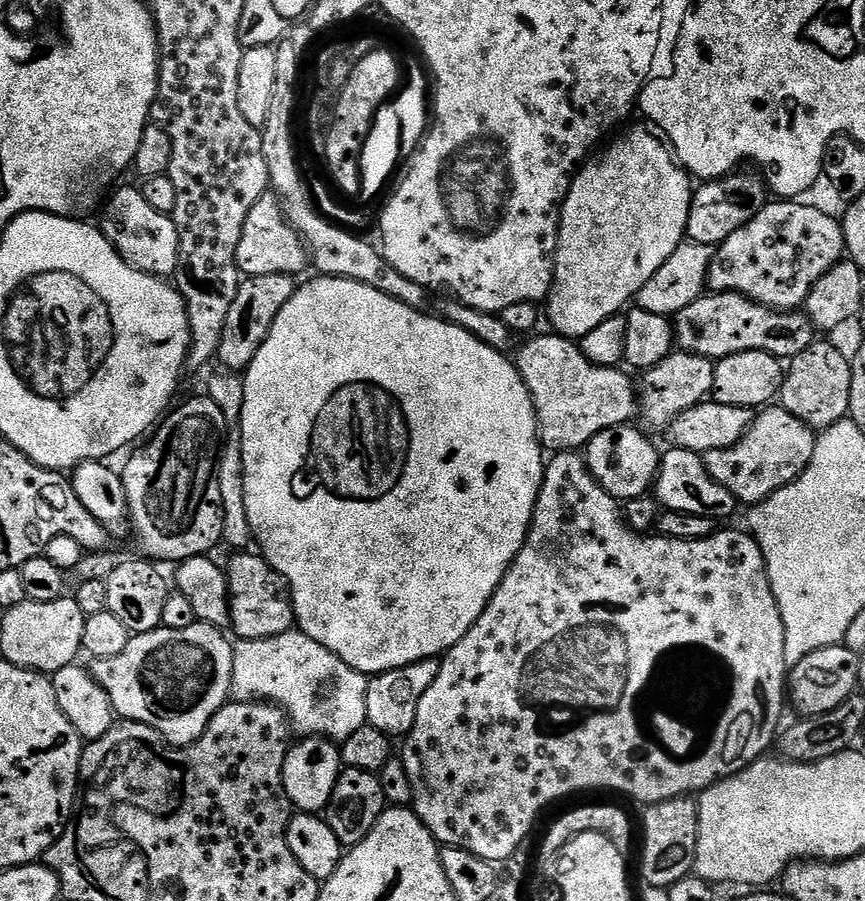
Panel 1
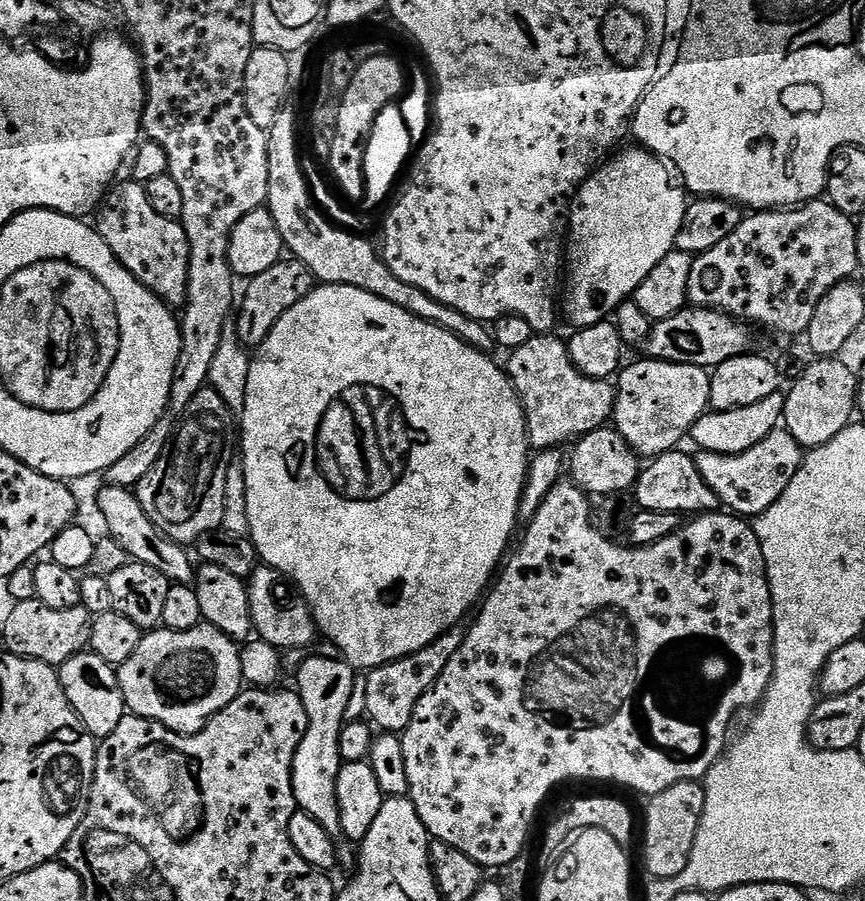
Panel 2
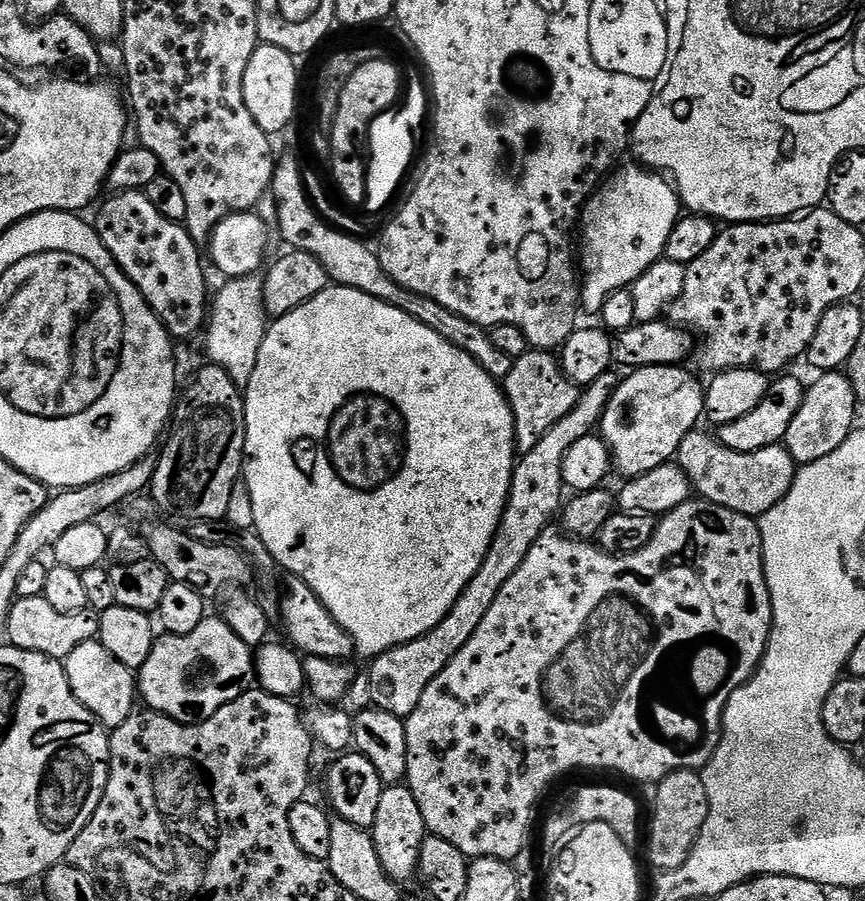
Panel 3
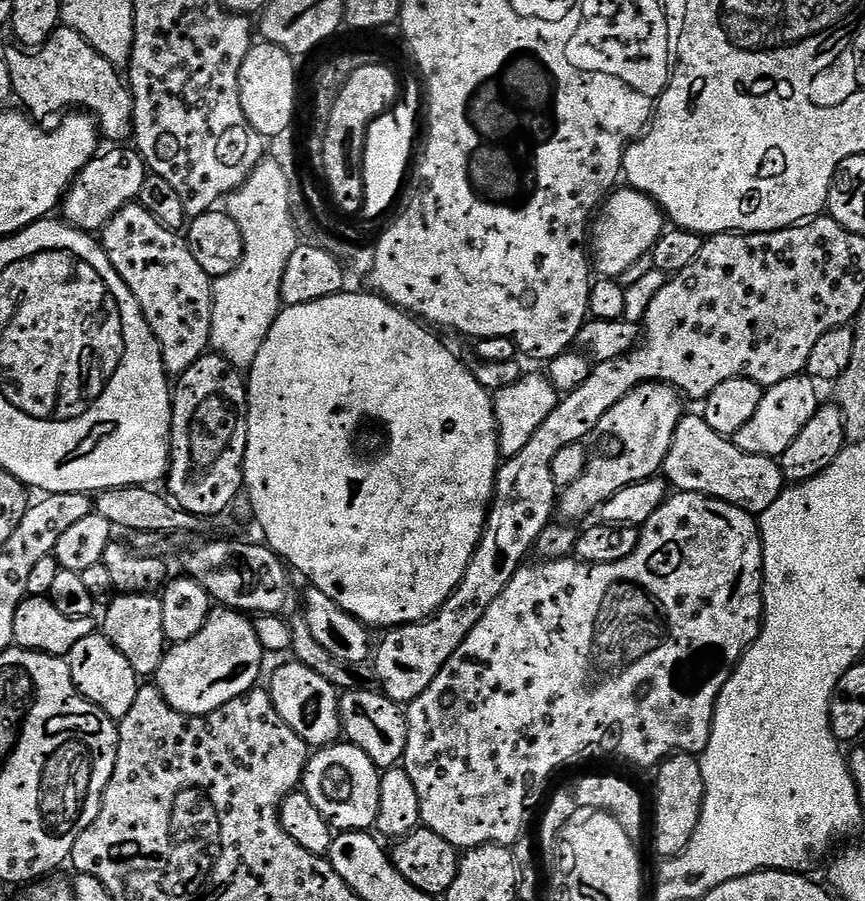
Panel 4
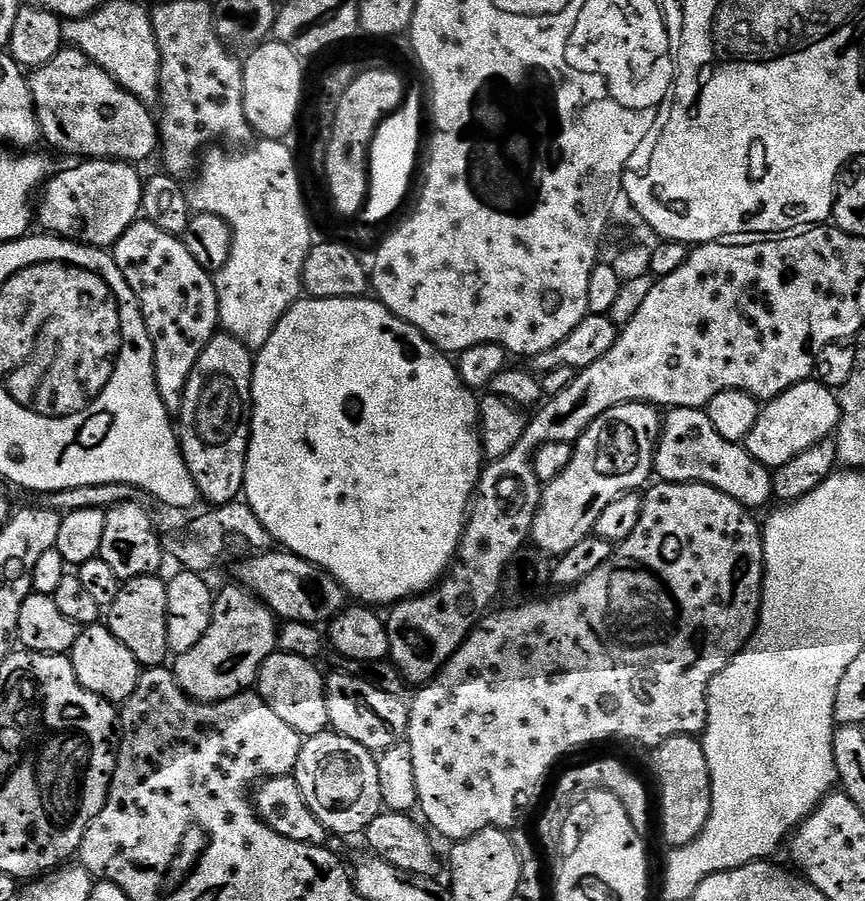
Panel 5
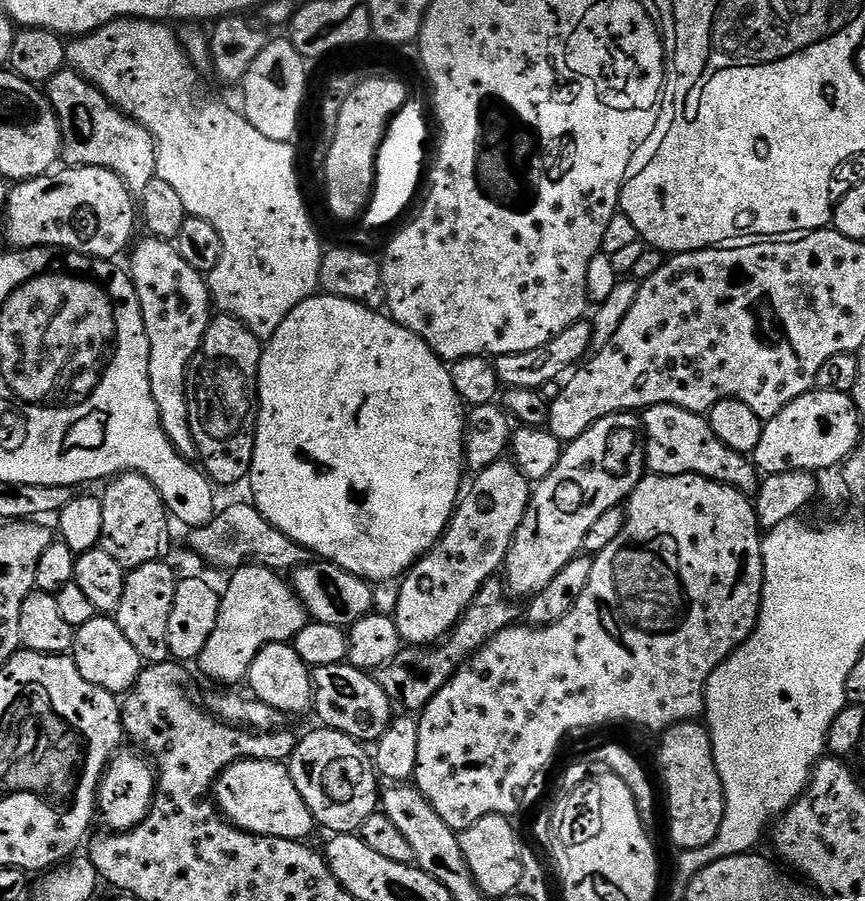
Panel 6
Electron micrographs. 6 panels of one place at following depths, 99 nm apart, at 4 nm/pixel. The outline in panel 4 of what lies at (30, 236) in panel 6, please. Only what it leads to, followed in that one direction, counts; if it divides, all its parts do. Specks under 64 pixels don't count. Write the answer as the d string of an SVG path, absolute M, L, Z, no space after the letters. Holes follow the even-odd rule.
M116 146L113 152L101 151L95 160L80 171L62 201L62 216L73 228L89 234L103 233L120 210L133 203L142 190L142 182L149 176L148 165L135 147Z

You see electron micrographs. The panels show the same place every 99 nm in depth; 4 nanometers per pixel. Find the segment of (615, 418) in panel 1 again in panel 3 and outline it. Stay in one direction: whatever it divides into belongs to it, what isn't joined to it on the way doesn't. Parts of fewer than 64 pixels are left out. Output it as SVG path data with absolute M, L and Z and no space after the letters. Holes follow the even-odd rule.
M529 350L514 360L510 374L506 374L502 387L510 410L514 414L516 451L520 454L534 450L542 434L546 434L546 430L550 430L554 422L562 422L562 418L566 418L566 414L574 410L581 393L578 385L570 382L560 369L559 359L548 350Z

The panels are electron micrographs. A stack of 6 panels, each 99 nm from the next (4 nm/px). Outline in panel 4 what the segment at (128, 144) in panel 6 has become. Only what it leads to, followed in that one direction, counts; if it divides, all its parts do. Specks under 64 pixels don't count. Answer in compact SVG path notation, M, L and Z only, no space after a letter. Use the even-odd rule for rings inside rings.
M63 26L57 28L47 43L35 49L34 54L12 46L8 53L3 53L2 59L10 70L10 82L15 99L17 101L20 99L24 103L23 111L33 120L44 122L47 116L59 117L69 110L83 110L94 117L105 141L124 142L127 141L124 140L127 136L129 139L133 135L132 89L128 87L121 69L106 58L102 58L102 54L98 54L98 50L94 50L94 46L90 46L90 42L86 42L86 38L82 38L82 34L78 34L73 28Z

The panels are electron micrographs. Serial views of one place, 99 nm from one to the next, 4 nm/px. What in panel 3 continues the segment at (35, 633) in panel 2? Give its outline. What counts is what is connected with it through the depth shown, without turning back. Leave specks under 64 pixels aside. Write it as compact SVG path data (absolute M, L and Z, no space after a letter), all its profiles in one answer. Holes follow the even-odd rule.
M44 595L19 598L8 611L7 643L11 647L46 654L51 660L63 662L70 650L74 650L74 646L82 646L82 642L97 639L99 625L99 615L91 610L78 614L61 614L59 610L54 610L54 606L50 606L50 602L46 602Z

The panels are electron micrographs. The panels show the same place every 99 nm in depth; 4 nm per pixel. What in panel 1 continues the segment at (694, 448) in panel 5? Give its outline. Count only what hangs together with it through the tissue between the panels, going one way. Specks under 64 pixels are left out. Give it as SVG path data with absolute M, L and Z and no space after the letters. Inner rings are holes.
M768 406L759 411L746 434L734 446L703 453L706 470L714 482L722 482L741 505L761 504L766 497L798 479L814 458L817 433L785 408Z

